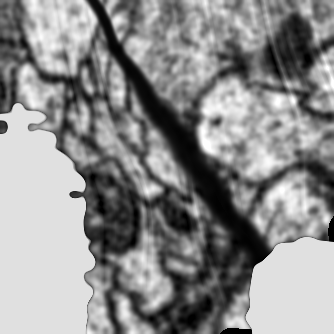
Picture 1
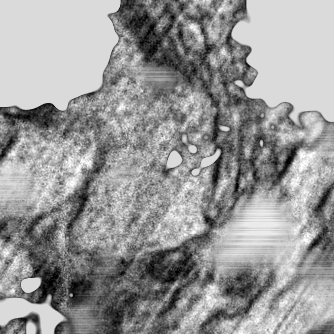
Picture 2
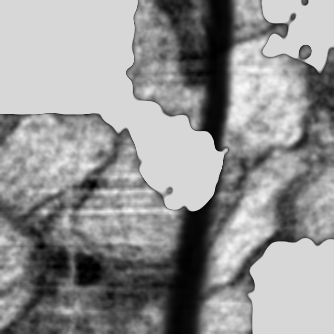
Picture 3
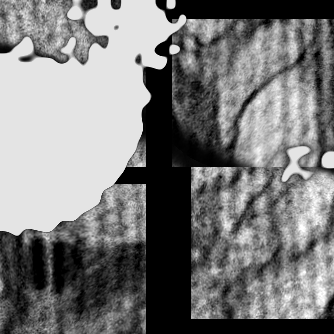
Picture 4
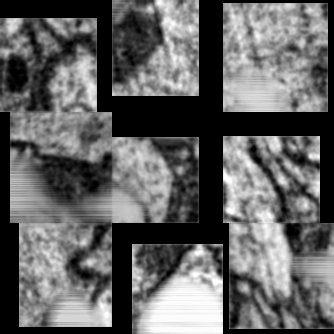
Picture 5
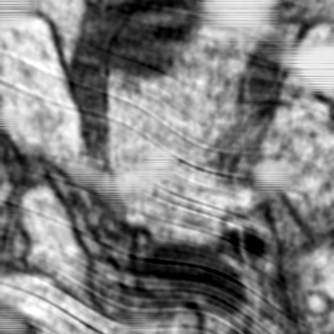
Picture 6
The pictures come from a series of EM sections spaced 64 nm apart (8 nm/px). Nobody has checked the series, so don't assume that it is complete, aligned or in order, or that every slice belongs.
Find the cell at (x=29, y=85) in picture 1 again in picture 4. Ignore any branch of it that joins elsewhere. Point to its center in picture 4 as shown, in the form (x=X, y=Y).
(x=309, y=215)

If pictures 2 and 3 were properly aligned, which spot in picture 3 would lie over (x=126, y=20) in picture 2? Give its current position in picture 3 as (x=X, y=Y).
(x=163, y=4)

